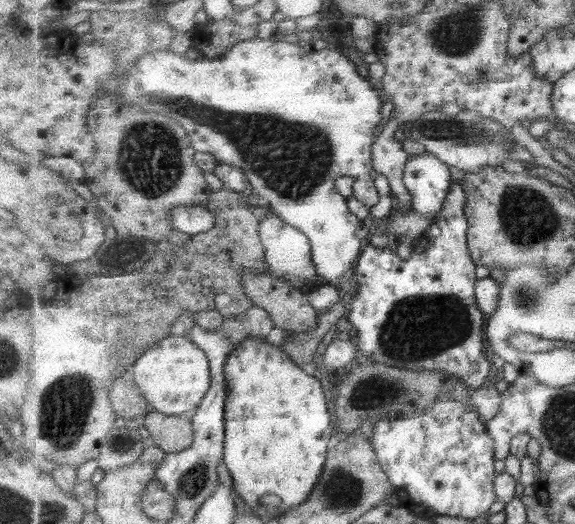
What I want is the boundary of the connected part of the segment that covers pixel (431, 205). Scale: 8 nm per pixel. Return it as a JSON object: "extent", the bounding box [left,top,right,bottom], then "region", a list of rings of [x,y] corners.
{"extent":[404,153,455,219],"region":[[[431,153],[410,157],[404,182],[413,196],[413,210],[427,219],[436,219],[455,183],[450,165]]]}

